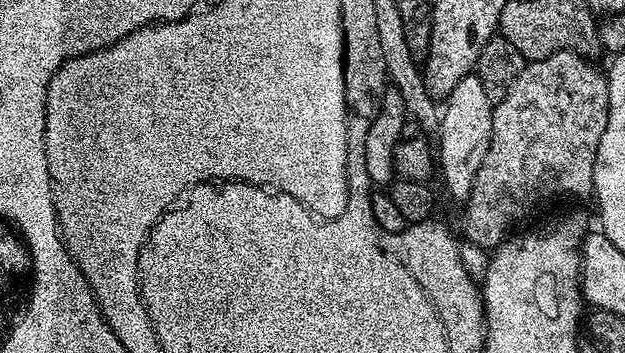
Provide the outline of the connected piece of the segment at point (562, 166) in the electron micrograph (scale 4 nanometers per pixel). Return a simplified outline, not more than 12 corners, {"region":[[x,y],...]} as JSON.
{"region":[[530,60],[496,101],[461,232],[492,250],[541,199],[589,196],[609,82]]}

